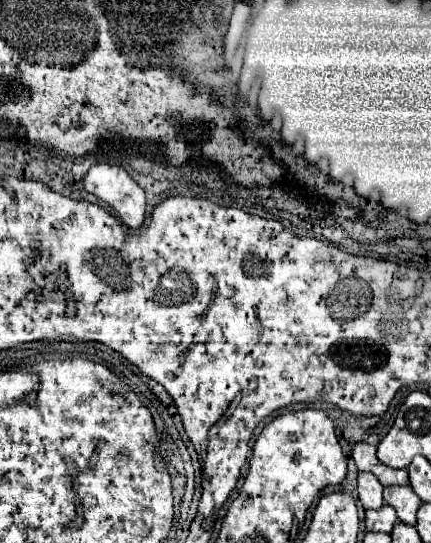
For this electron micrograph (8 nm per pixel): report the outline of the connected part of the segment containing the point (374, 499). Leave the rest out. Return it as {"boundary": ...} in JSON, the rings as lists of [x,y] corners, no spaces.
{"boundary":[[[358,473],[358,497],[364,509],[380,509],[382,501],[382,485],[372,473]]]}

